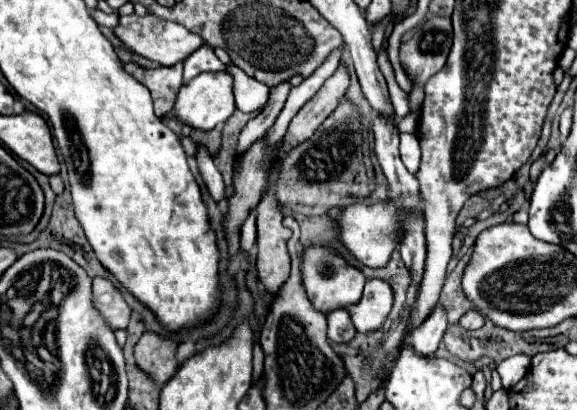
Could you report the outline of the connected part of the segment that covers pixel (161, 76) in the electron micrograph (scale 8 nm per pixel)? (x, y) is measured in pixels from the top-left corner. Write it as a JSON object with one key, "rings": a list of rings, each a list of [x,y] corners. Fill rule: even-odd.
{"rings":[[[136,63],[124,65],[126,73],[134,75],[142,85],[146,85],[154,99],[156,117],[164,117],[172,111],[178,89],[182,85],[182,63],[174,67],[158,67],[158,69],[142,69]]]}

